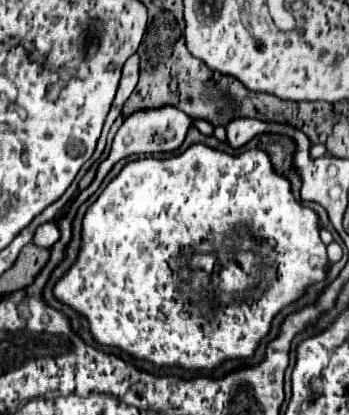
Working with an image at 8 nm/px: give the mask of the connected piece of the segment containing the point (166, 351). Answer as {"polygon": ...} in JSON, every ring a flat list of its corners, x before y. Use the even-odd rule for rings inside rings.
{"polygon":[[192,145,186,153,182,153,182,155,178,155,178,157,168,157,168,159,154,159,154,157,146,157,146,159,138,159,138,161,130,161,122,171,120,171,120,175,116,177,116,179,112,179,110,181,110,185,102,191,102,195,98,197,98,201,86,211,86,215,84,215,84,223,82,223,82,251,80,251,80,257,78,257,78,261,76,261,76,265,56,283,56,287,54,287,54,295,62,301,62,303,66,303,66,305,70,305,72,309,76,309,78,313,82,313,82,315,86,315,86,319,90,321,90,327,92,327,92,333,94,333,94,337,100,341,100,345,114,345,114,347,120,347,120,349,124,349,126,353,130,353,130,355,134,355,136,359,146,359,146,361,150,361,150,363,154,363,156,367,182,367,182,369,214,369,214,367,218,367,222,361,226,361,226,359,244,359,244,357,250,357,250,355,254,355,254,351,256,351,256,347,258,347,258,343,260,343,260,339,270,331,270,323,272,323,272,319,274,319,274,315,282,309,282,307,286,307,288,303,292,303,292,301,296,301,302,293,304,293,304,287,306,285,310,285,310,283,314,283,314,281,322,281,324,277,326,277,326,265,328,265,328,257,326,257,326,245,322,243,322,239,320,239,320,227,318,227,318,215,312,211,312,209,308,209,308,207,302,207,296,199,294,199,294,195,292,195,292,191,290,191,290,183,288,183,288,179,284,179,284,177,280,177,274,169,272,169,272,163,270,163,270,159,268,159,268,155,264,153,264,151,260,151,260,149,250,149,250,151,244,151,242,155,236,155,236,157,232,157,232,155,226,155,226,153,222,153,222,151,214,151,214,149,210,149,210,147,206,147,206,145],[230,197,256,197,256,201,258,201,258,221,246,221,246,217,242,217,240,219,240,213,236,211,236,209,232,209,232,201,230,201],[246,223,258,223,256,225,256,229,258,229,258,233,256,233,256,229,252,229,252,227,248,227,246,229],[212,233,216,233,216,235,220,235,220,237,236,237,236,239,252,239,256,245,264,245,266,249,268,249,268,257,264,255,264,251,266,249,262,249,262,247,254,247,252,251,242,251,238,245,226,245,226,243,214,243,214,237,212,237],[180,255,182,257,186,257,186,265,188,265,188,269,190,269,190,279,188,279,188,285,186,287,180,287],[262,259,266,259,266,267,274,267,274,271,276,271,276,275,272,277,272,279,266,279,266,285,262,285,262,281,264,281,264,277,262,277],[212,289,216,289,216,293,220,295,220,297,228,297,228,293,248,293,248,297,242,301,242,303,238,303,238,301,234,301,234,303,216,303,216,305,212,305,212,299,208,299,210,295,212,295]]}

